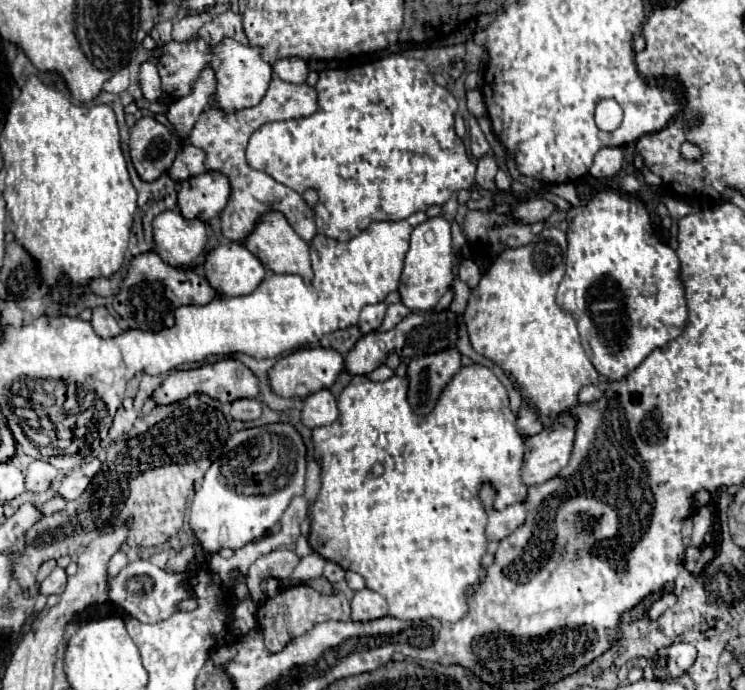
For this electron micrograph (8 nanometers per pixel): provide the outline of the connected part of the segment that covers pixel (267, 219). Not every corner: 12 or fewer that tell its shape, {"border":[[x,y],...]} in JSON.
{"border":[[266,213],[246,247],[282,275],[312,281],[310,247],[282,213]]}

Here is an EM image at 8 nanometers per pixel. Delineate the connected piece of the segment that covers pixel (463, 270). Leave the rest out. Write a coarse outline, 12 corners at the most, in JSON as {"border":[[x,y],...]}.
{"border":[[460,259],[460,280],[470,289],[480,281],[480,271],[472,261]]}

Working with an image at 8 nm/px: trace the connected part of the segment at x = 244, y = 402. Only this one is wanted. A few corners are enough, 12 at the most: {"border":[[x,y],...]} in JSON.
{"border":[[238,399],[230,415],[236,421],[254,421],[262,413],[258,399]]}

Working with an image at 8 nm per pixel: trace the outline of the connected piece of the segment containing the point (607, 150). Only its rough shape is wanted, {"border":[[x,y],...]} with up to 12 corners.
{"border":[[602,147],[590,175],[610,179],[620,173],[622,153]]}

